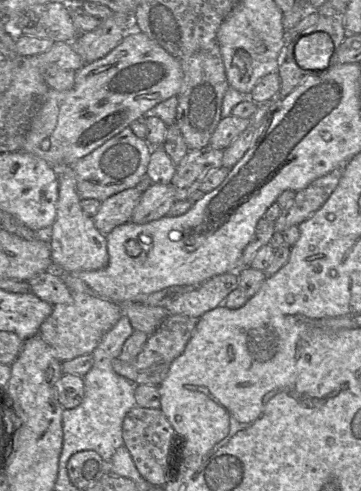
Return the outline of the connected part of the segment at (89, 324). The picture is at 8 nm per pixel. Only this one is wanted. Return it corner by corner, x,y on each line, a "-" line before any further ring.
72,292
73,302
53,305
52,313
42,323
38,335
51,348
53,355
64,362
91,354
103,336
115,326
122,311
118,303
84,292

